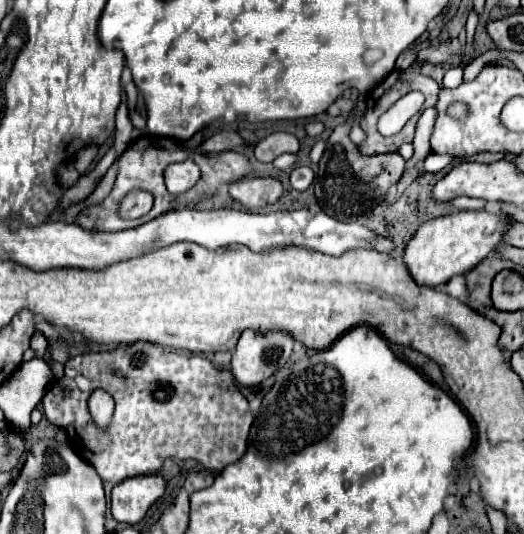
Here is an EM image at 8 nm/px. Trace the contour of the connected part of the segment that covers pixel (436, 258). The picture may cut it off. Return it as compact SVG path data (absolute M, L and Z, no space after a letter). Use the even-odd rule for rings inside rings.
M486 209L480 211L460 211L452 215L442 215L430 219L420 225L414 237L408 241L404 251L404 263L410 269L410 275L420 285L436 287L440 283L450 281L454 275L464 275L474 269L480 261L492 253L504 237L508 225L506 213L488 213Z

